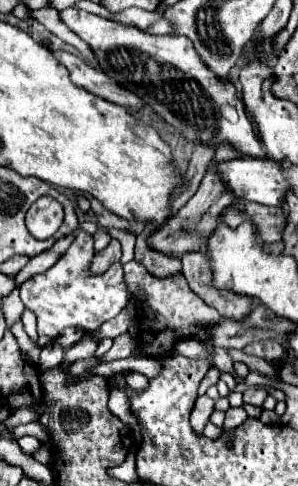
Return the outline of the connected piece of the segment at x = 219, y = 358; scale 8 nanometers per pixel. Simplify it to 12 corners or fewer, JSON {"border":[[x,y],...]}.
{"border":[[215,347],[211,361],[220,371],[231,374],[235,381],[244,378],[235,373],[233,360],[225,349]]}

